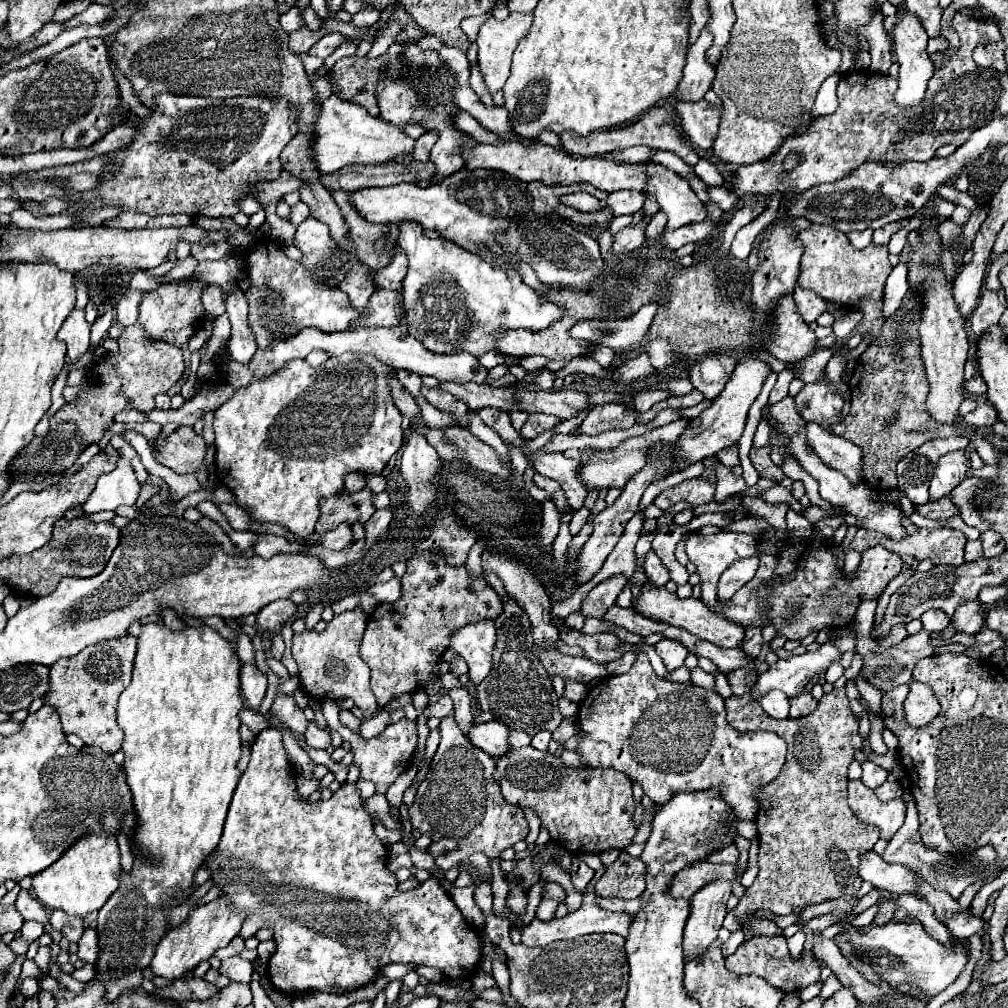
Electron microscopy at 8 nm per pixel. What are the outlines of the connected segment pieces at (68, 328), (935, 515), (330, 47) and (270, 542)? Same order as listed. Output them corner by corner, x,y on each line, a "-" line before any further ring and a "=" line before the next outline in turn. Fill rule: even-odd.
74,307
58,332
58,339
68,345
68,357
80,359
90,347
90,323
86,321
86,311
=
944,495
942,499
938,501
928,501
924,505
914,505
916,513
920,513
922,517
928,517
928,519
938,519
938,521
946,521
950,519
952,515
958,515
958,507
950,501
948,495
=
328,33
328,35
324,35
316,45
312,45
310,55
316,55
316,57
320,57
320,59
326,59
338,45
342,45
344,39
346,39
346,37
340,35
340,33
=
260,535
260,539
254,545
254,551
256,555
270,559
276,553
300,553
302,543
288,541
286,537
278,537
278,535

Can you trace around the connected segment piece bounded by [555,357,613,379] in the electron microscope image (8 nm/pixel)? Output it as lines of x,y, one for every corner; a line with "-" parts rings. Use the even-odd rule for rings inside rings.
577,357
571,360
561,370
555,372
555,378
564,378
574,373
584,373
586,375
596,376
605,379
607,374
612,375
613,370
601,367
596,361
589,357

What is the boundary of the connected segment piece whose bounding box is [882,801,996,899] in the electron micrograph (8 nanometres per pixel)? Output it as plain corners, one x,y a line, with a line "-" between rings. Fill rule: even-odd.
914,801
907,803
906,821
904,825
898,829
898,833
888,841
888,847
882,855
882,859
886,863
900,863
900,865
906,865
908,869
916,869
916,873
926,879
928,883
934,885
934,889
942,889
946,891
948,895
952,895
954,899
960,897
960,893
974,881
986,877
986,873
992,873
994,867
996,867
996,853
994,849
988,847
980,847
974,855
942,855
938,851
932,851
928,847
922,845
920,841
920,833
918,833
918,814

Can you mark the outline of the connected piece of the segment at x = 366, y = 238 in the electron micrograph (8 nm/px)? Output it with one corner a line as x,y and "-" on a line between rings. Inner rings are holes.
336,189
332,191
332,199
336,201
336,205
340,207
344,221
348,223
348,239
354,243
356,249
356,259
372,269
382,269
386,265
382,265
382,257
378,257
374,253
374,241
382,235
382,229
386,229
386,225
380,223
370,223
366,221
350,203
350,193

